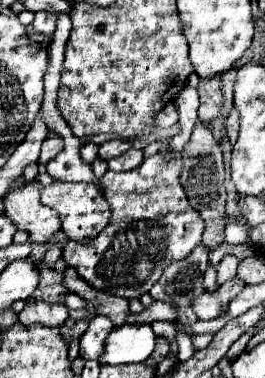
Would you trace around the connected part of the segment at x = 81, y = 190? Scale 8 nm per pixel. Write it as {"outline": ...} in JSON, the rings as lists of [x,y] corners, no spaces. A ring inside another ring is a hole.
{"outline":[[[55,182],[53,186],[41,190],[41,202],[59,214],[67,238],[79,238],[87,242],[89,238],[95,238],[95,234],[99,234],[109,222],[109,204],[105,202],[99,186],[95,184]]]}

